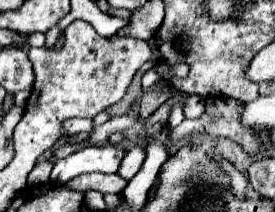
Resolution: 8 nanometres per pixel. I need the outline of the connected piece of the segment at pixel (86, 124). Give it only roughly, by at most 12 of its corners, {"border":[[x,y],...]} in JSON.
{"border":[[68,119],[64,129],[70,135],[92,133],[92,119]]}

